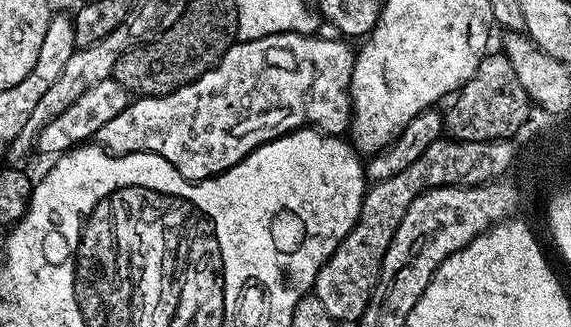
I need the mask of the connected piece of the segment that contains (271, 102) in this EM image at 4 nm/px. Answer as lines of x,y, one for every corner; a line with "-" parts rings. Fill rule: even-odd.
296,32
269,34
265,38
257,38
256,40
239,40
232,44
215,68
209,69
207,73
184,88
179,88
164,96
140,96
132,99
126,110
117,114
117,118
105,122
101,133
102,147
116,156
123,156
127,152
152,152
161,158
165,158
165,162
172,164
185,179
208,180
210,176
217,176
225,170
229,170
237,162
241,162
253,149
260,148
262,144
267,144
279,136
287,136
290,132
296,132
299,128
314,126
320,132
327,133
328,136
342,137
351,126
351,79
353,78
353,66
357,55
356,49
354,47
351,49
347,44
350,43
343,38
326,40
318,34
302,36

